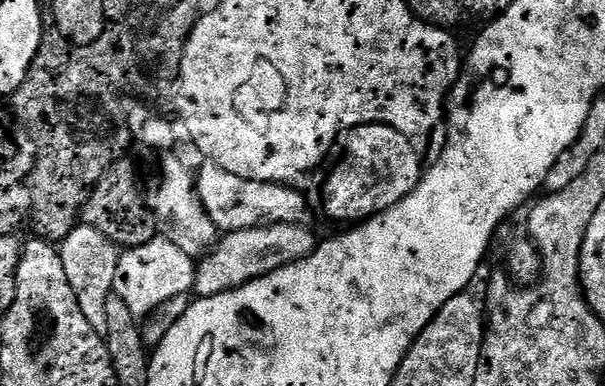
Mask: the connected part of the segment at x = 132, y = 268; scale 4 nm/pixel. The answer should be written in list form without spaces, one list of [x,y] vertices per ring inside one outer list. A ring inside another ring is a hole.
[[[158,235],[145,246],[125,250],[119,259],[113,292],[122,297],[137,317],[146,317],[172,297],[189,294],[195,286],[195,260],[178,250],[169,239]]]

